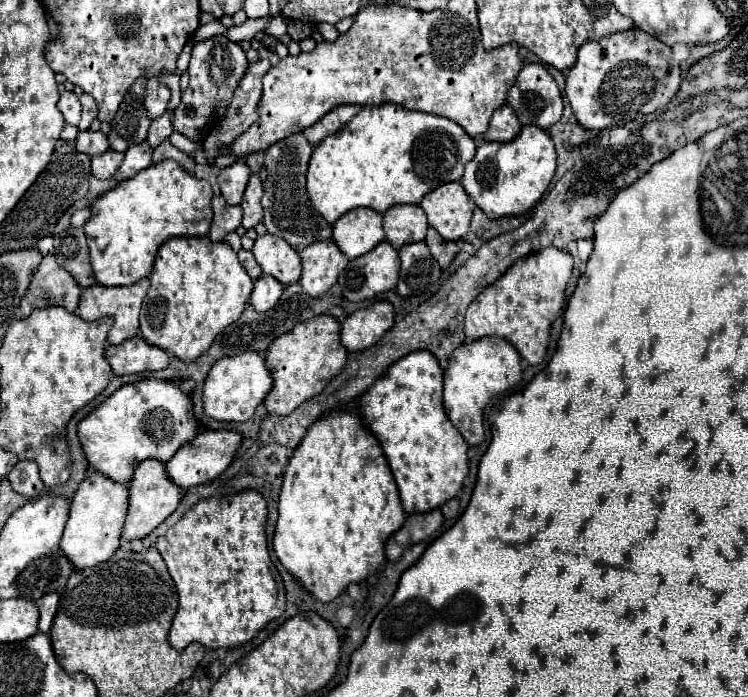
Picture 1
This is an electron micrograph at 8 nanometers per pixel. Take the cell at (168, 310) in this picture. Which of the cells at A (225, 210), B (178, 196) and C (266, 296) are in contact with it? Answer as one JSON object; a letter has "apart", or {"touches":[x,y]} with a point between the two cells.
{"A":{"touches":[214,240]},"B":{"touches":[166,240]},"C":{"touches":[251,291]}}

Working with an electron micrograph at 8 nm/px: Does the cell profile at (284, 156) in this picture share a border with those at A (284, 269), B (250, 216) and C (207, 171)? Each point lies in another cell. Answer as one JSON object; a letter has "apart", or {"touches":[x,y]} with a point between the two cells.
{"A":{"touches":[284,240]},"B":{"touches":[261,203]},"C":"apart"}

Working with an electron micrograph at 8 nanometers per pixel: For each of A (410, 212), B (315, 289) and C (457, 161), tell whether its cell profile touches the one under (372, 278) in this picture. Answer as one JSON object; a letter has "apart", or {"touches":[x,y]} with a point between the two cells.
{"A":{"touches":[391,244]},"B":{"touches":[342,270]},"C":"apart"}

